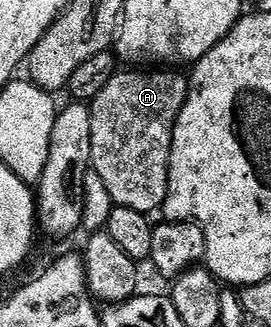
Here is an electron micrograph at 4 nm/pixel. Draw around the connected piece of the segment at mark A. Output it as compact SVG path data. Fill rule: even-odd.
M126 70L112 76L104 89L90 100L90 154L91 171L102 178L106 194L110 194L117 208L129 208L145 214L163 209L168 193L168 163L172 153L172 131L178 114L186 102L188 76L176 72L152 72L156 70Z

